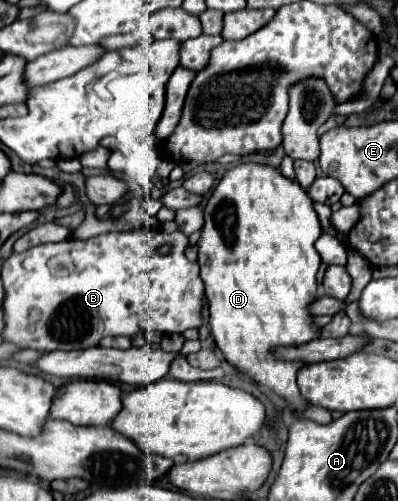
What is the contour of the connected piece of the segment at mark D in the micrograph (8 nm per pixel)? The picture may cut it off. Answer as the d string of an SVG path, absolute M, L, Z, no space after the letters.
M246 162L230 168L214 186L204 206L204 226L198 240L198 264L200 278L206 286L210 302L210 328L212 338L224 358L250 380L270 388L278 394L288 408L302 410L306 400L296 386L296 372L300 362L276 360L270 354L274 346L294 346L318 336L318 328L312 324L308 304L316 298L316 272L320 268L320 254L314 248L316 238L322 234L314 202L306 190L274 166Z

